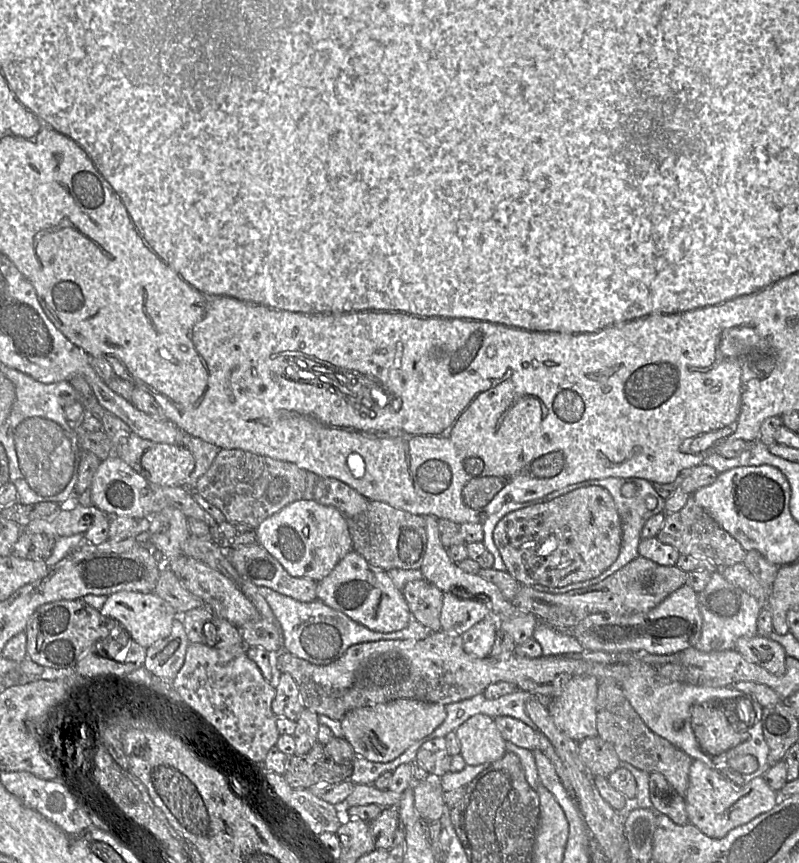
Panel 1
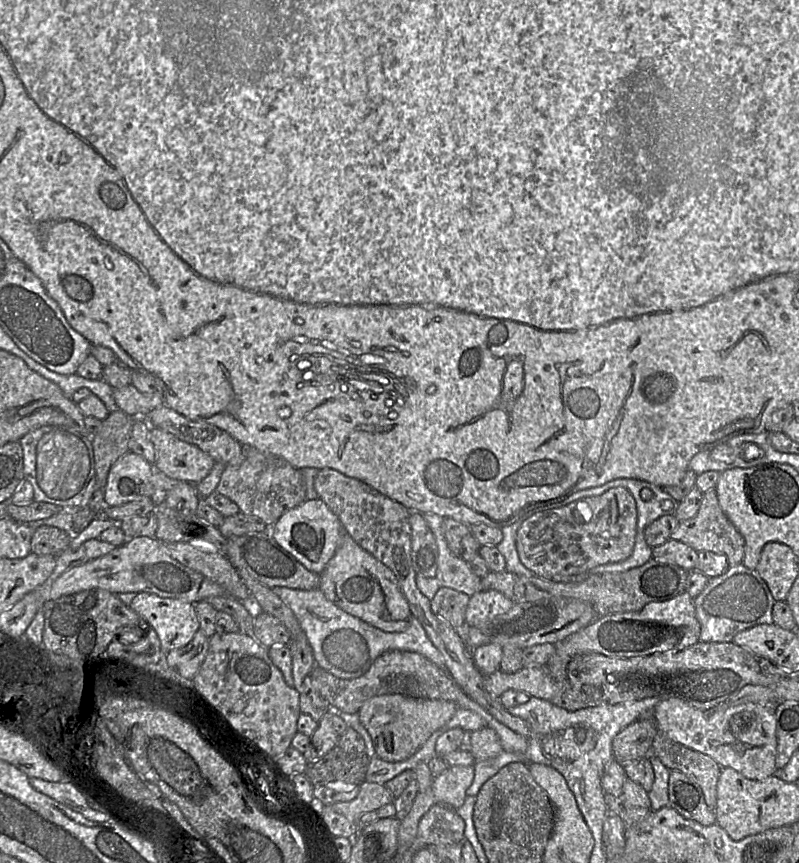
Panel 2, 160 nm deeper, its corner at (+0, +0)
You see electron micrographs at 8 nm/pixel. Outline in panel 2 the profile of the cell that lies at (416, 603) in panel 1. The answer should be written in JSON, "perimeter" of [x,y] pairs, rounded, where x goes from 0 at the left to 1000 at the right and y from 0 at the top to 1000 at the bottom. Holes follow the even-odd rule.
{"perimeter":[[[551,680],[538,695],[542,710],[558,718],[567,728],[582,722],[582,710],[588,691],[559,680]]]}

